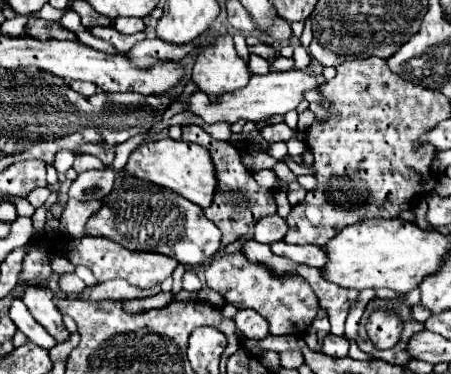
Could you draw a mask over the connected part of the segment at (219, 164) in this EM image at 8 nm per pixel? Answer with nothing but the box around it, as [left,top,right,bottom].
[182,124,276,246]

